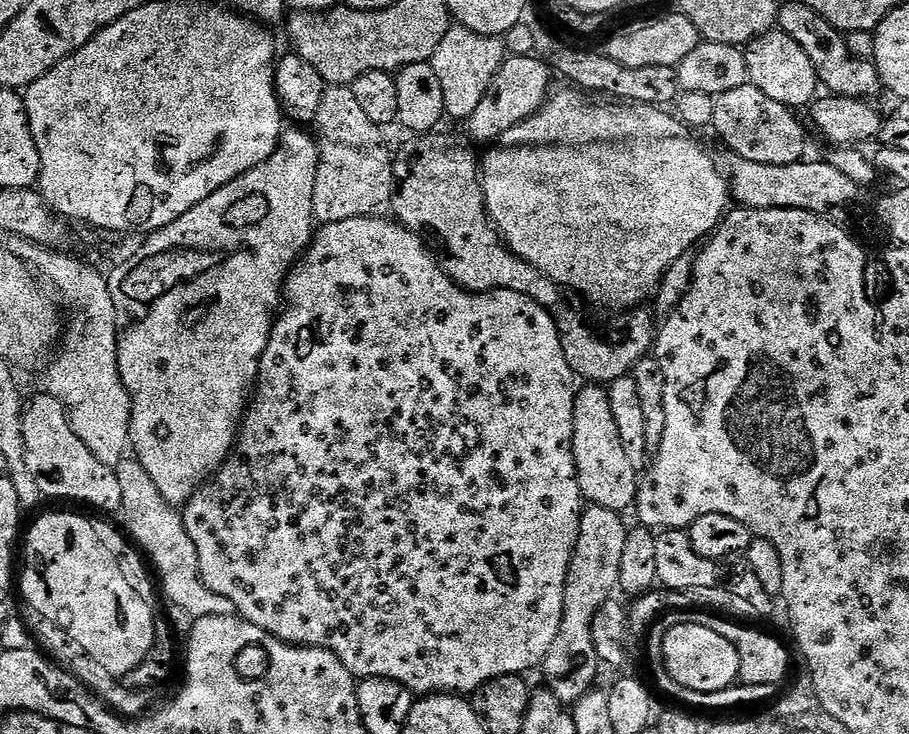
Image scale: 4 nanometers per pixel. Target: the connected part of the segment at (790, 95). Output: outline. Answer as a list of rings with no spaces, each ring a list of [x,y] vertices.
[[[773,30],[759,36],[747,45],[744,57],[748,63],[749,81],[755,88],[762,90],[766,98],[774,98],[774,102],[782,102],[793,110],[807,109],[817,99],[818,81],[814,66],[810,58],[806,58],[806,50],[802,50],[802,46],[798,46],[798,42],[794,42],[794,38],[785,32]]]

